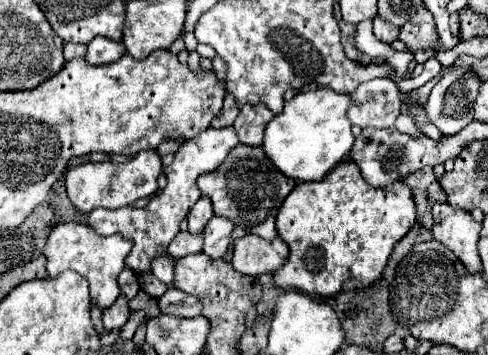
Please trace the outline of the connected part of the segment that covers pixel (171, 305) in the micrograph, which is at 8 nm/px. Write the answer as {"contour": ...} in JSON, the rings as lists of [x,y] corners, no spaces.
{"contour":[[[169,288],[159,298],[159,310],[163,314],[181,316],[181,318],[193,318],[201,314],[201,302],[195,300],[195,296],[189,296],[177,288]]]}

